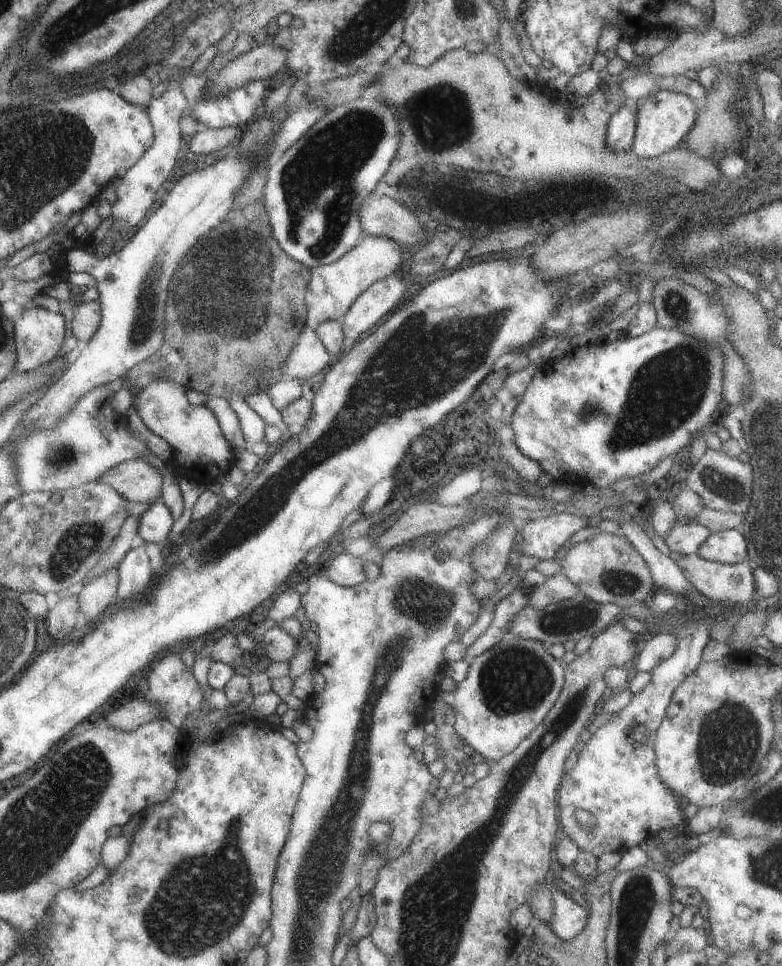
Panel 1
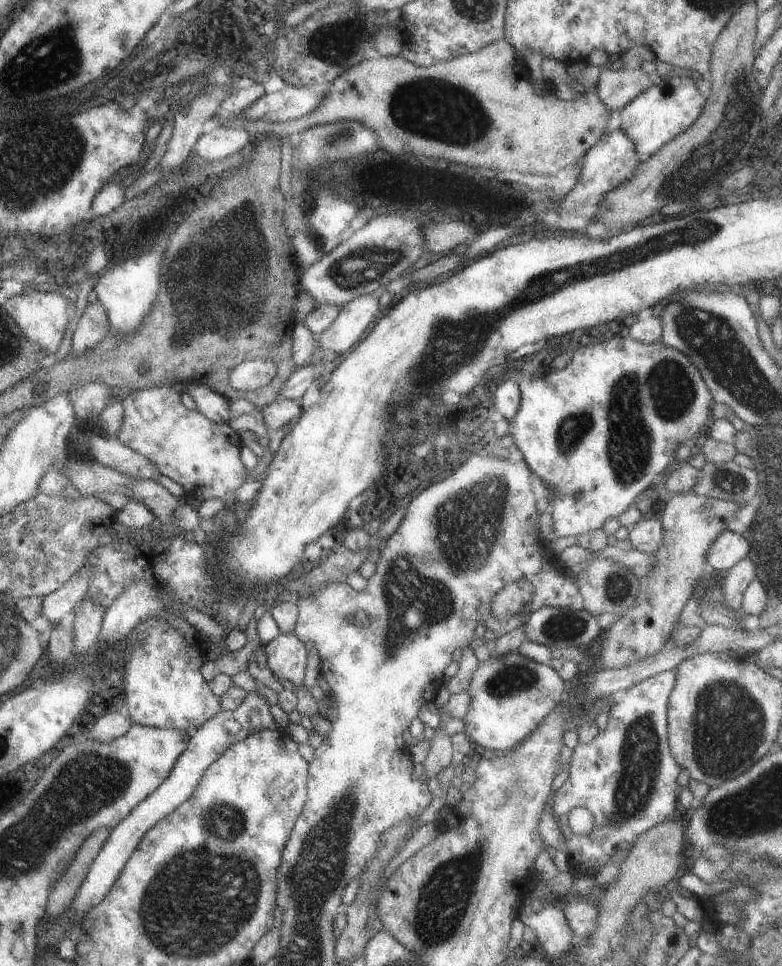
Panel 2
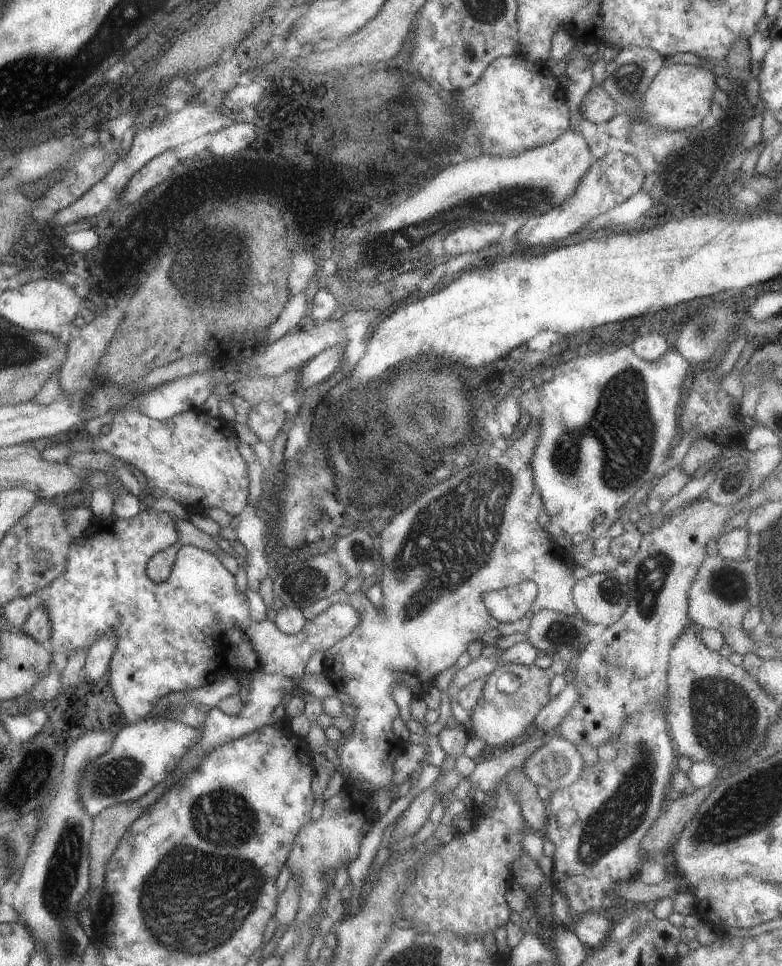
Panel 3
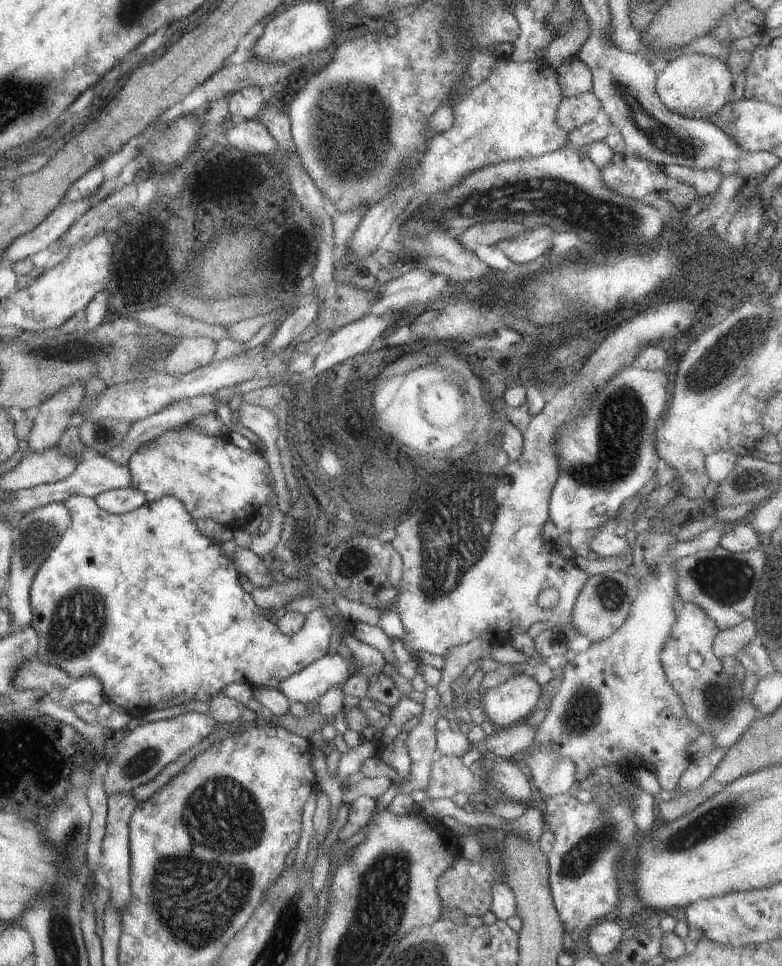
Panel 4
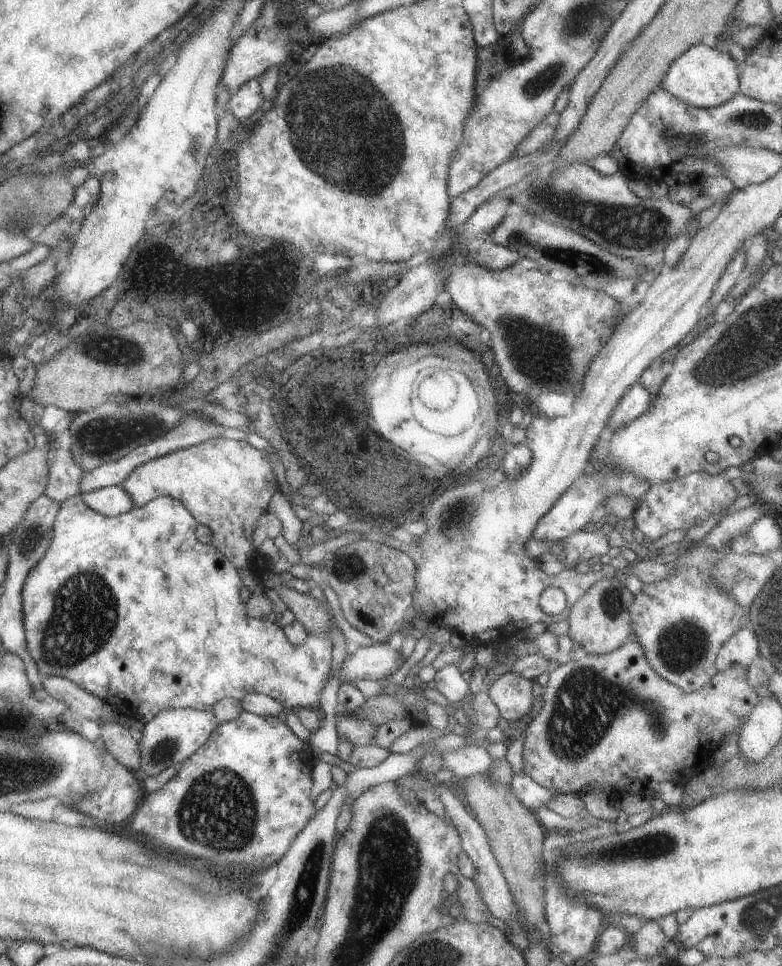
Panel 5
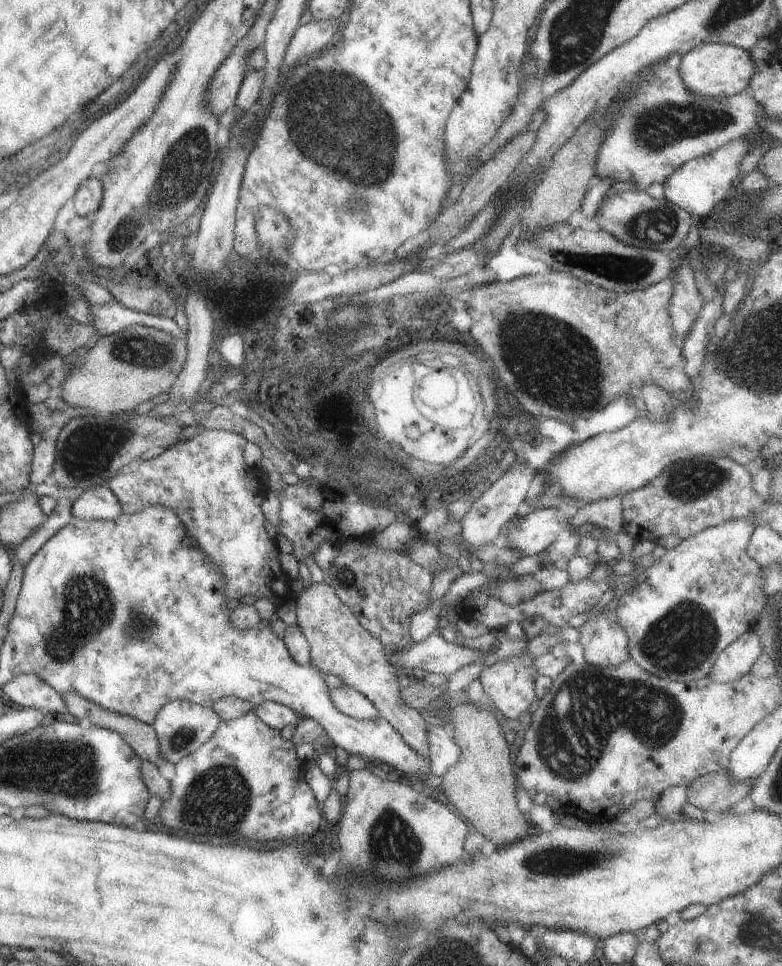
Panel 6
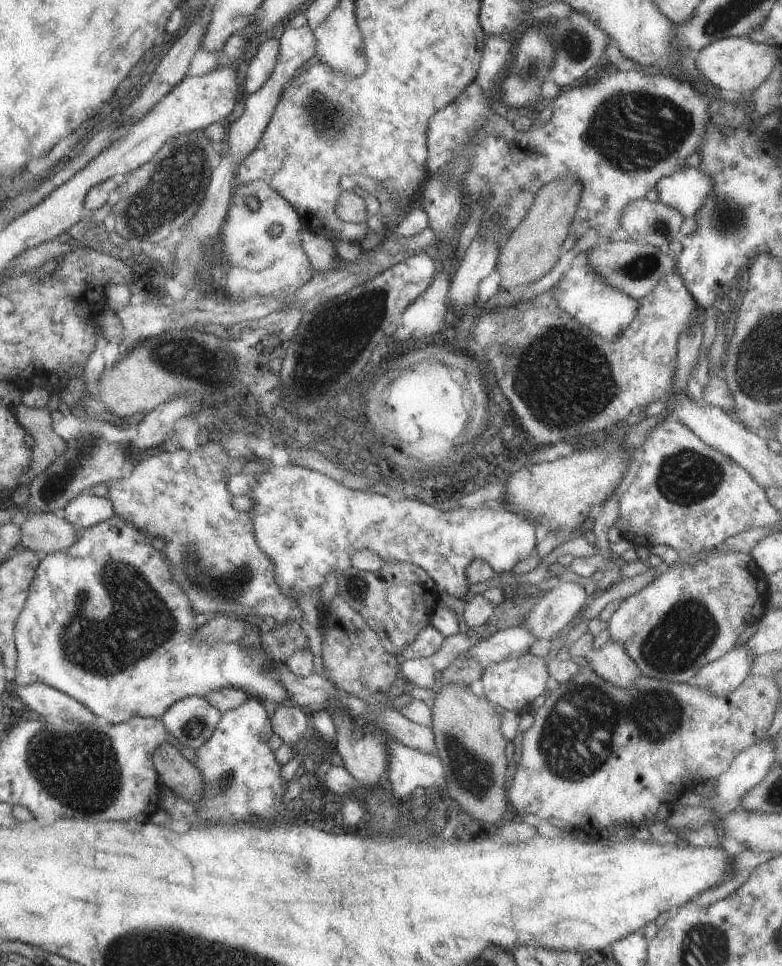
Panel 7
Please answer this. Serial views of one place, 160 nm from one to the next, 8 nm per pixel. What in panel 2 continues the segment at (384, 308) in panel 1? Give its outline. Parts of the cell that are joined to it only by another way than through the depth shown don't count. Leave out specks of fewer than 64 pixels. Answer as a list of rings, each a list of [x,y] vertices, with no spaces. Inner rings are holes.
[[[378,292],[367,293],[341,306],[335,320],[322,333],[314,335],[319,350],[332,348],[340,355],[349,350],[379,315],[377,299]]]

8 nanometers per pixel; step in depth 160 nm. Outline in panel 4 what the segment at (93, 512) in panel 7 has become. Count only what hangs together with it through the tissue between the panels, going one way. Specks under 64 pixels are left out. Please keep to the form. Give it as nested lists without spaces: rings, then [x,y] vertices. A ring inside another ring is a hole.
[[[131,485],[100,492],[92,499],[101,510],[113,514],[135,510],[142,504],[145,504],[146,501],[144,494]]]

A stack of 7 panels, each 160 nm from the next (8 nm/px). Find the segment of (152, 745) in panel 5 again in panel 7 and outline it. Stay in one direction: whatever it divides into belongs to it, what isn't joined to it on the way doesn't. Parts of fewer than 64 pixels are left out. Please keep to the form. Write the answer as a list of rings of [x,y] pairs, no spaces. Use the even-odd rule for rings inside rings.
[[[189,695],[171,704],[159,719],[163,723],[164,730],[176,740],[179,750],[185,747],[195,750],[204,742],[207,742],[210,734],[215,730],[217,721],[220,719],[220,714],[203,697]]]

